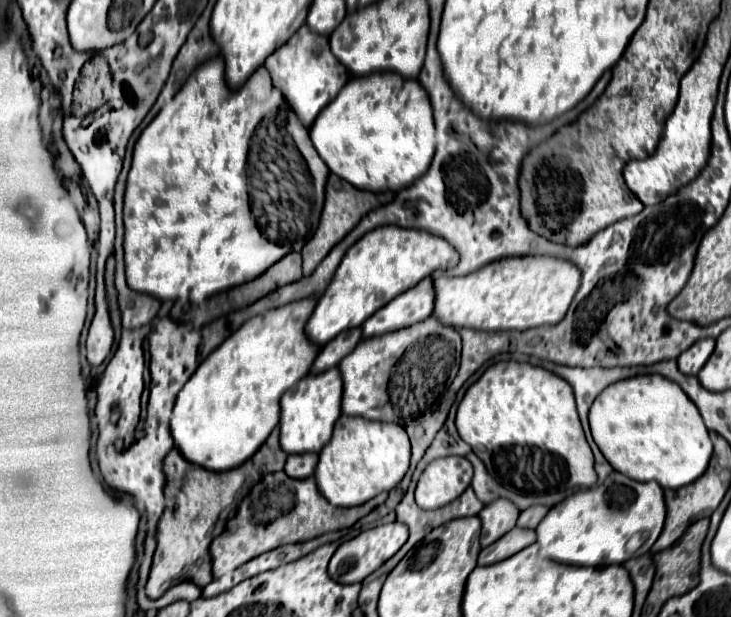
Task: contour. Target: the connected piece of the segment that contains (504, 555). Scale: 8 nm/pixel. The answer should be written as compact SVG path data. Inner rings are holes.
M515 527L507 535L503 535L503 539L499 539L499 543L493 543L491 547L481 549L481 553L479 553L479 565L485 567L485 565L499 563L503 559L509 559L515 553L519 553L521 549L529 547L531 543L535 543L535 531Z

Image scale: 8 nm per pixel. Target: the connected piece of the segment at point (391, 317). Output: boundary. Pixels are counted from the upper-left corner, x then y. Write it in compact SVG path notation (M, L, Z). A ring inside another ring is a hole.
M431 277L423 279L423 283L417 283L411 287L411 291L405 291L399 295L399 299L393 299L387 303L387 307L381 307L367 323L363 323L363 337L375 337L385 335L391 331L399 331L403 327L411 327L413 323L425 321L433 311L433 281Z

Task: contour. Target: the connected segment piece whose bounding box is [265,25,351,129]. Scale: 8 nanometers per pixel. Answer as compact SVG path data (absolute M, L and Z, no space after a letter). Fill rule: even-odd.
M303 25L283 47L279 47L279 51L269 55L265 63L267 71L271 73L275 89L283 93L283 97L287 99L287 103L307 129L313 125L317 115L327 107L327 103L335 99L343 85L347 85L351 77L347 67L343 67L343 63L335 59L335 55L329 51L325 43L327 37L315 35L309 31L307 25Z

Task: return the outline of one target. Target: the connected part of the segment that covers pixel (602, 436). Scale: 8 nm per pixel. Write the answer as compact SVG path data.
M639 375L607 387L607 391L595 399L589 411L589 423L593 441L603 457L615 471L629 479L637 479L641 483L657 481L663 489L681 489L697 481L709 467L713 445L707 427L703 427L703 419L699 419L699 409L687 399L687 395L683 395L681 387L675 387L675 383L665 377Z

